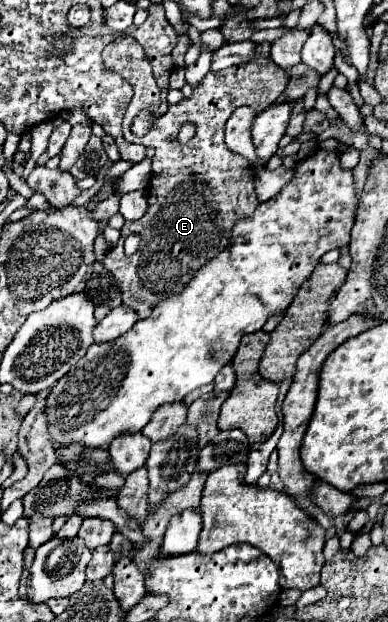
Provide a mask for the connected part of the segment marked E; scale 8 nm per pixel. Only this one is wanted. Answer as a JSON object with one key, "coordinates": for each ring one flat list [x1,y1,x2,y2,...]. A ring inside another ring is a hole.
{"coordinates":[[120,36,114,42,110,42,104,52,102,52,104,64,112,70,122,74,134,88,134,96,124,112,124,120,122,120,122,134,128,142,132,144,144,144,144,146,152,146,154,148,154,162,152,162,152,178,150,178,150,186,148,186,148,212,136,220,136,222,124,222,122,230,120,230,120,240,118,244,108,250,106,258,104,258,104,268,108,272,114,274,114,278,120,282,120,290,122,290,122,304,124,306,132,306,140,318,146,318,158,302,170,298,172,294,182,292,182,288,190,282,190,278,194,276,194,272,204,266,208,260,212,260,216,254,220,254,222,250,226,250,226,246,230,244,230,234,232,228,238,220,252,216,252,212,258,206,258,198,254,194,254,166,238,154,232,154,228,150,228,146,224,144,224,124,230,118,232,110,236,110,238,106,250,106,259,113,272,102,276,102,276,98,286,90,288,84,288,74,276,66,270,60,270,44,256,44,254,50,254,58,230,68,224,68,220,72,208,72,196,86,190,98,180,100,178,104,172,104,168,108,168,112,164,116,160,116,152,130,146,136,134,136,130,130,132,118,140,112,140,110,154,110,152,104,152,74,150,74,150,62,148,56,144,52,144,48,132,38,132,36],[184,124,194,124,196,126,196,134,188,144,180,144,178,142,178,132],[130,234,140,234,140,248,132,254,126,256,124,254,124,240]]}

